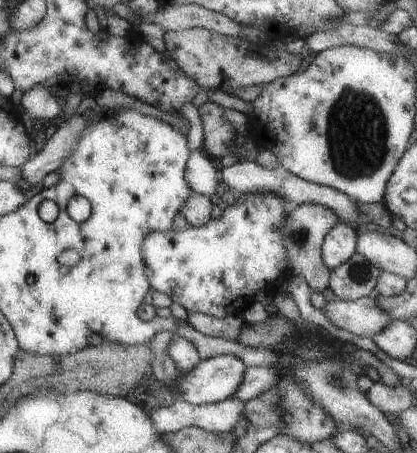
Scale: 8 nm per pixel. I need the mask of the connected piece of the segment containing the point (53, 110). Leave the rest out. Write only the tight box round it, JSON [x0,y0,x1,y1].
[20,85,62,121]

